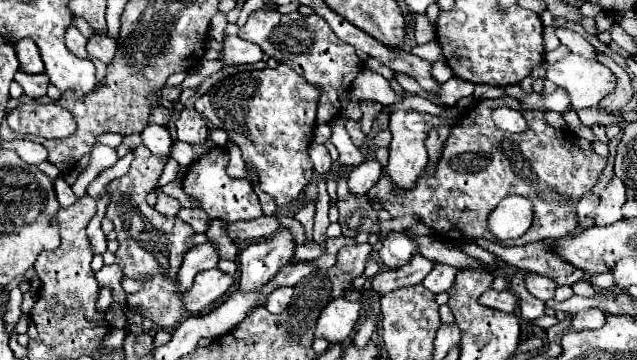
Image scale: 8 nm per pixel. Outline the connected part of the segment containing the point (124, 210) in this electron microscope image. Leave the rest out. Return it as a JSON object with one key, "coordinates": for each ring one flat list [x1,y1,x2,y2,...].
{"coordinates":[[139,145,133,153,135,159,131,163,129,173,119,179,113,179,107,185,111,193,107,219,113,223,119,241,115,257,117,265,123,269,123,275,143,281,143,289,139,293,127,295,127,305,135,311,135,299,139,299,137,311,143,317,151,319,161,329,175,329,183,319,183,303,181,297,173,291,173,279,177,279,181,259,187,253,187,241,195,235,195,231,179,217,165,217,157,213,145,201,145,197,155,189,157,179,161,177,163,167,167,163,167,157,153,155,145,145]]}

